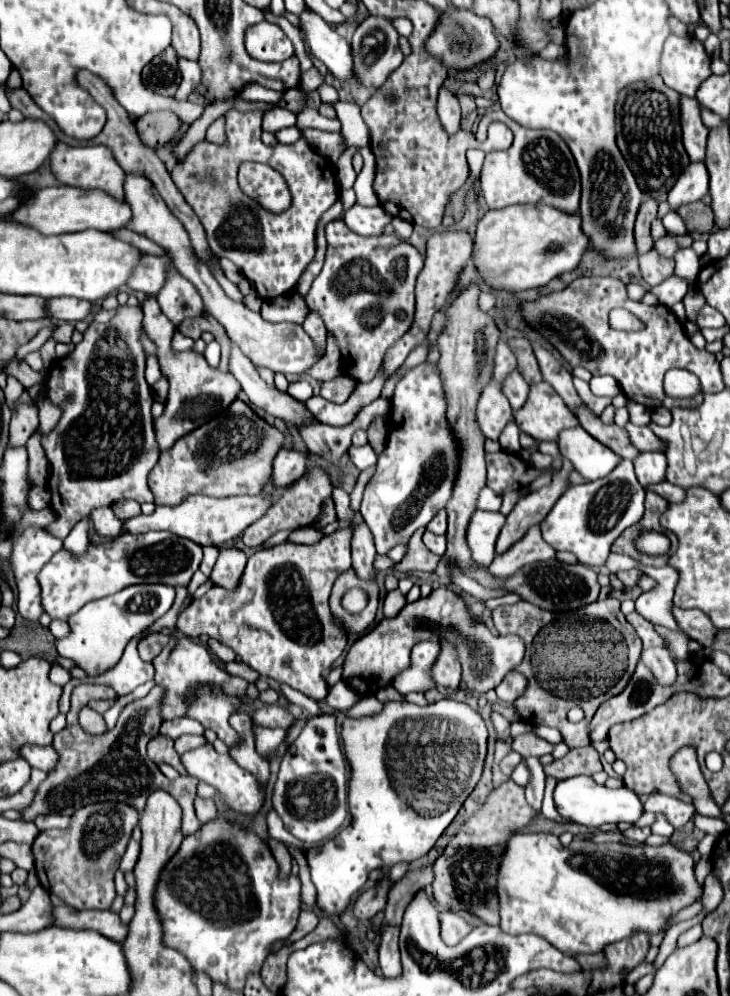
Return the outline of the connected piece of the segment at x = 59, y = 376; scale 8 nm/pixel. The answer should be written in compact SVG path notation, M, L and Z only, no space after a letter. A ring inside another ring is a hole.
M128 304L118 306L114 318L108 324L92 322L84 332L84 340L76 348L56 360L46 374L44 396L56 404L64 406L64 412L48 436L42 436L42 448L52 466L48 478L48 490L52 494L52 512L54 522L44 530L56 538L66 538L70 530L84 518L90 516L94 508L112 506L118 500L132 498L136 502L154 502L152 490L148 488L148 474L156 466L160 452L156 450L154 424L150 406L154 402L152 388L144 380L144 362L146 354L140 346L140 328L142 328L142 310L140 306L132 308Z

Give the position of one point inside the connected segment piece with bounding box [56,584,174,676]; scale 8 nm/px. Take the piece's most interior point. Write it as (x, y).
(101, 629)

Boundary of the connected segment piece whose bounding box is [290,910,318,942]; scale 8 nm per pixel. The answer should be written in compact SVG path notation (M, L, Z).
M304 910L304 912L300 914L300 920L298 920L296 930L294 930L294 932L292 932L292 936L290 936L290 942L296 942L296 940L304 938L308 932L312 932L312 930L316 928L316 924L318 924L318 916L316 916L314 912Z

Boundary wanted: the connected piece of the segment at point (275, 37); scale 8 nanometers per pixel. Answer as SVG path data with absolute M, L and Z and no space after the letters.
M266 20L246 30L246 50L252 58L264 62L282 62L294 56L294 46L282 28Z

